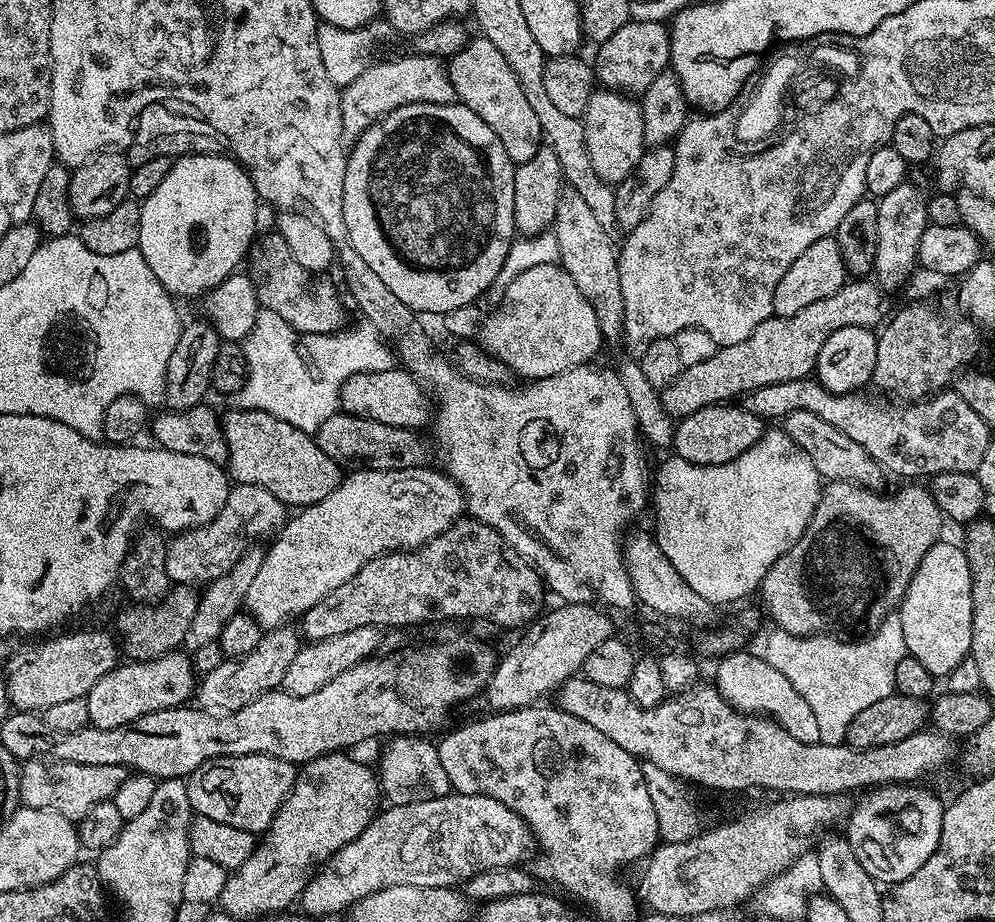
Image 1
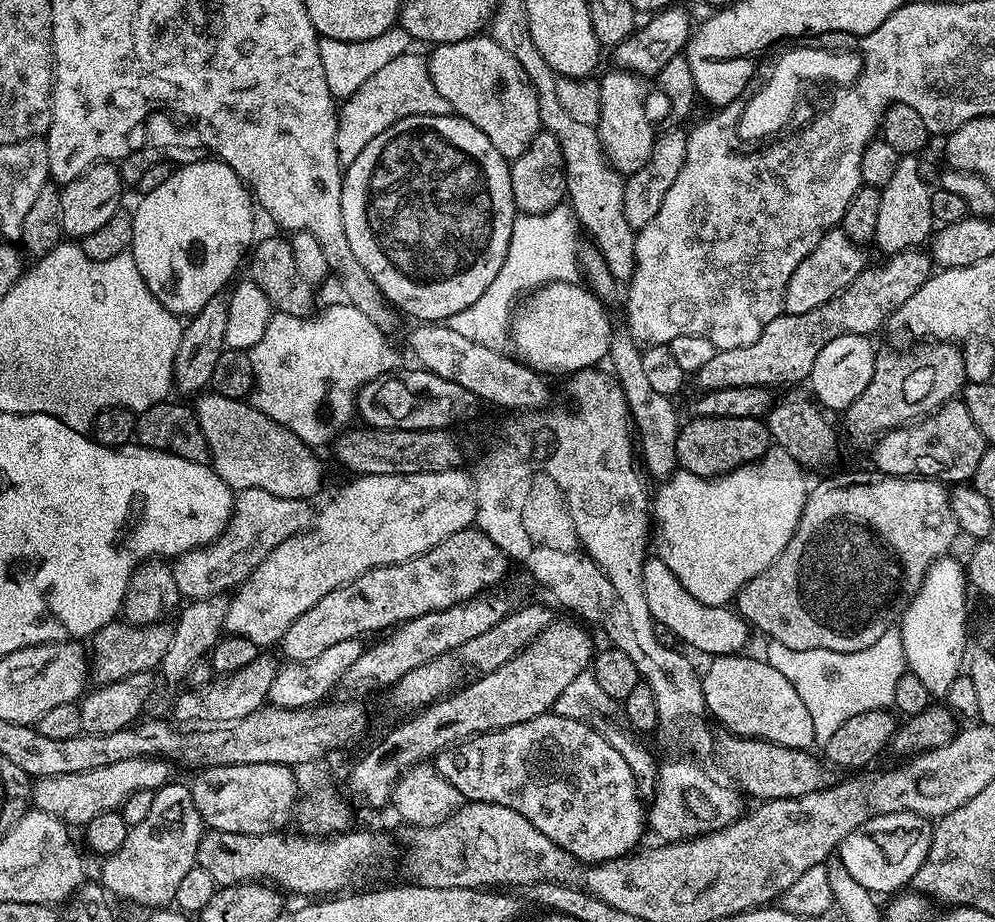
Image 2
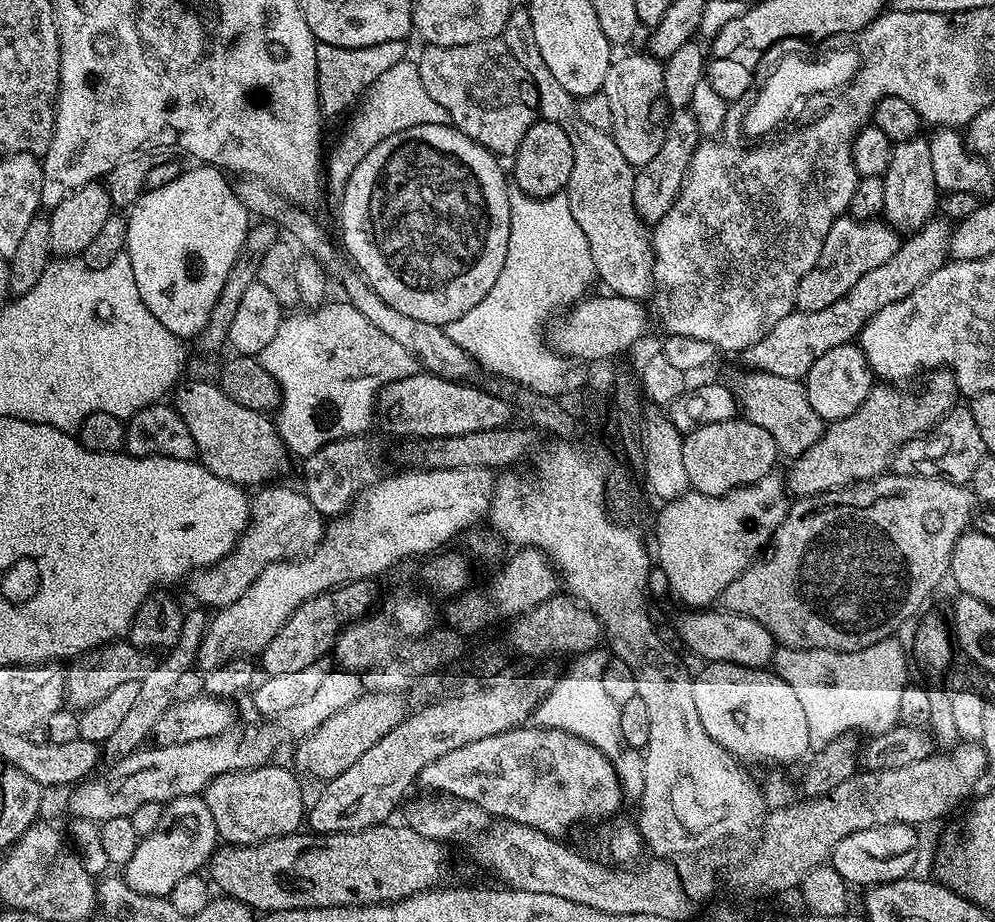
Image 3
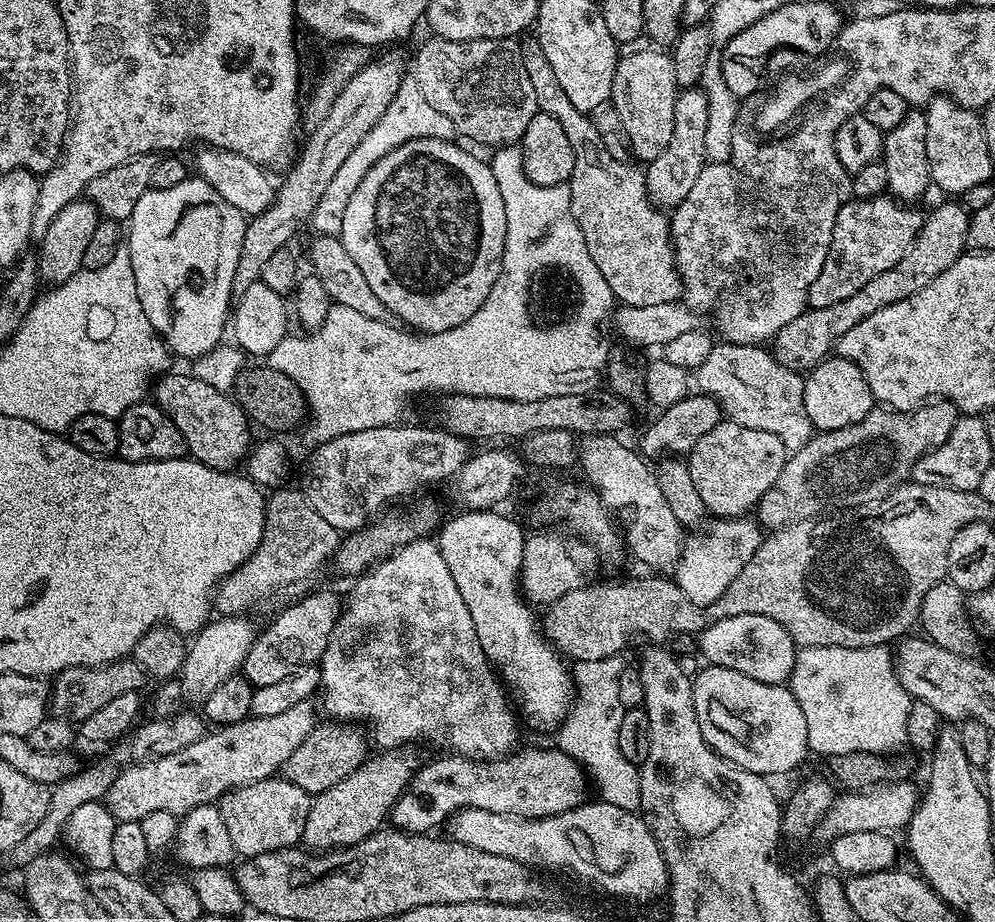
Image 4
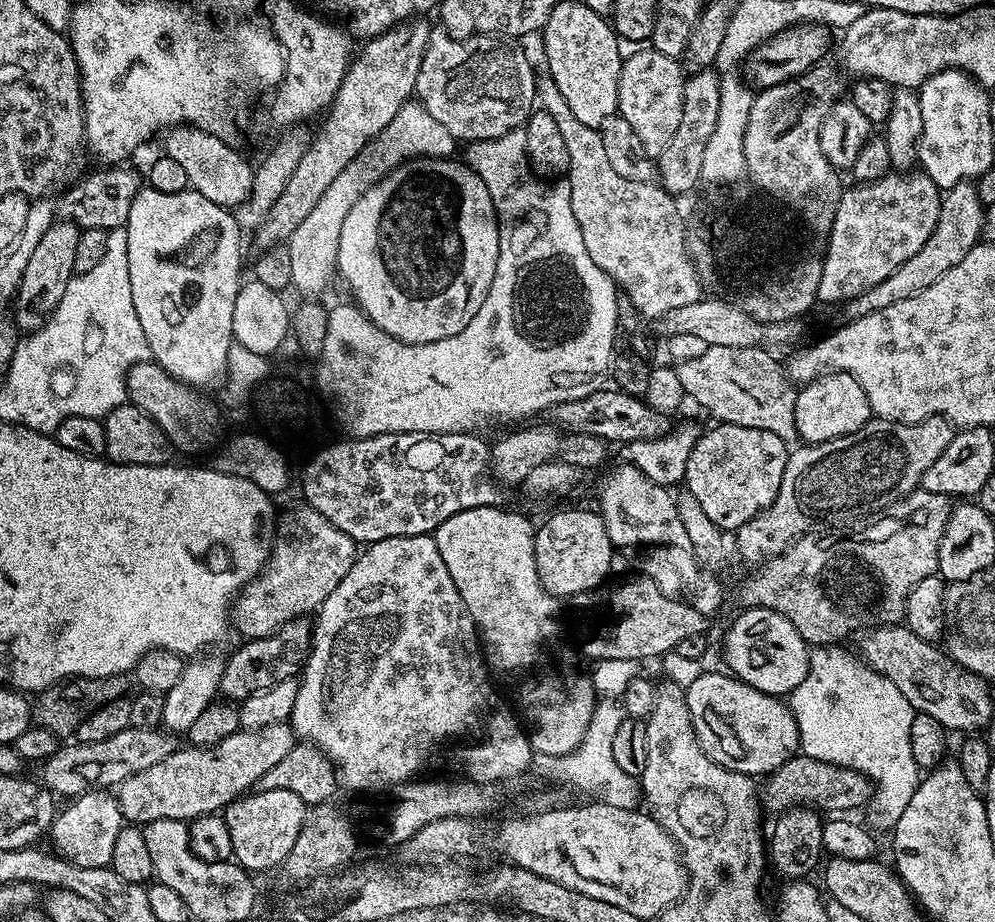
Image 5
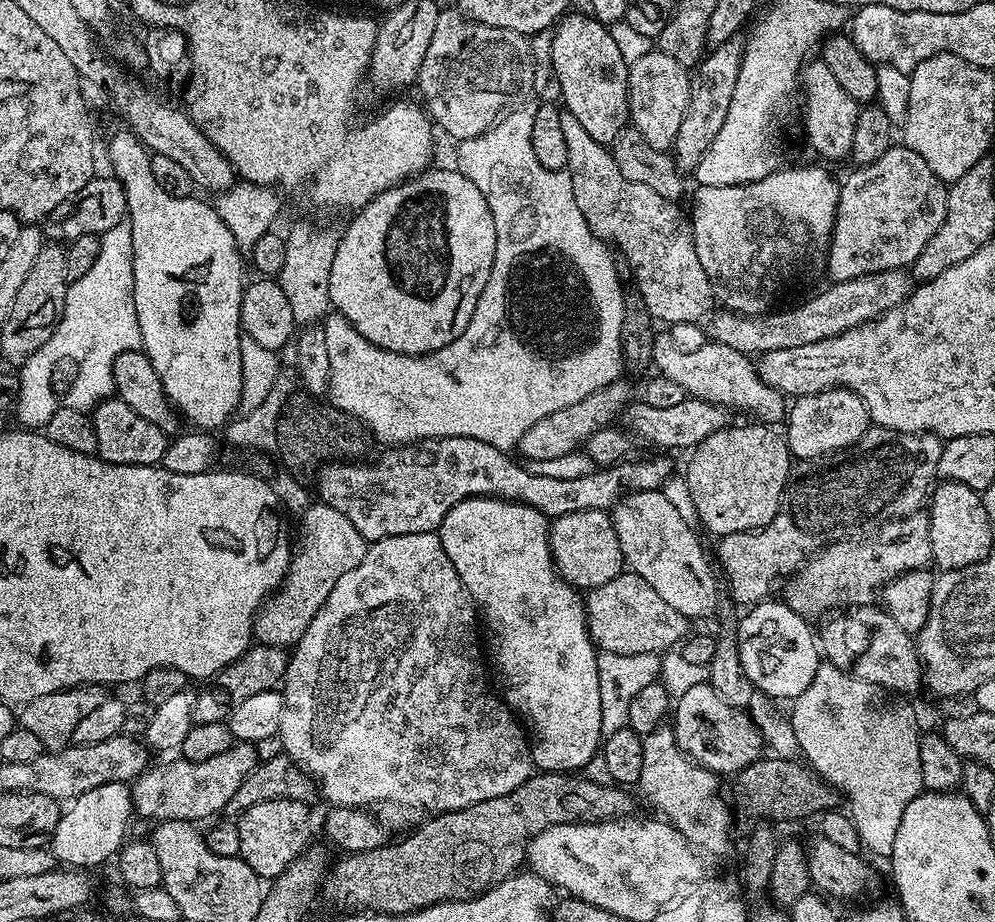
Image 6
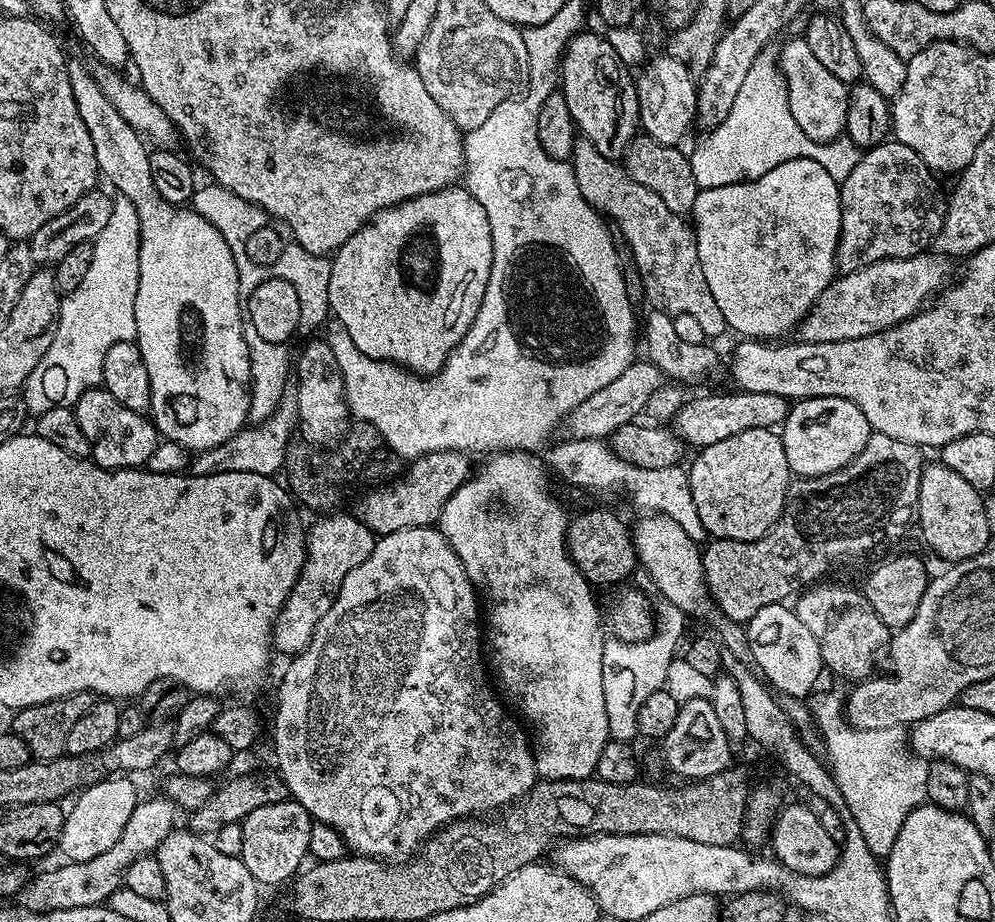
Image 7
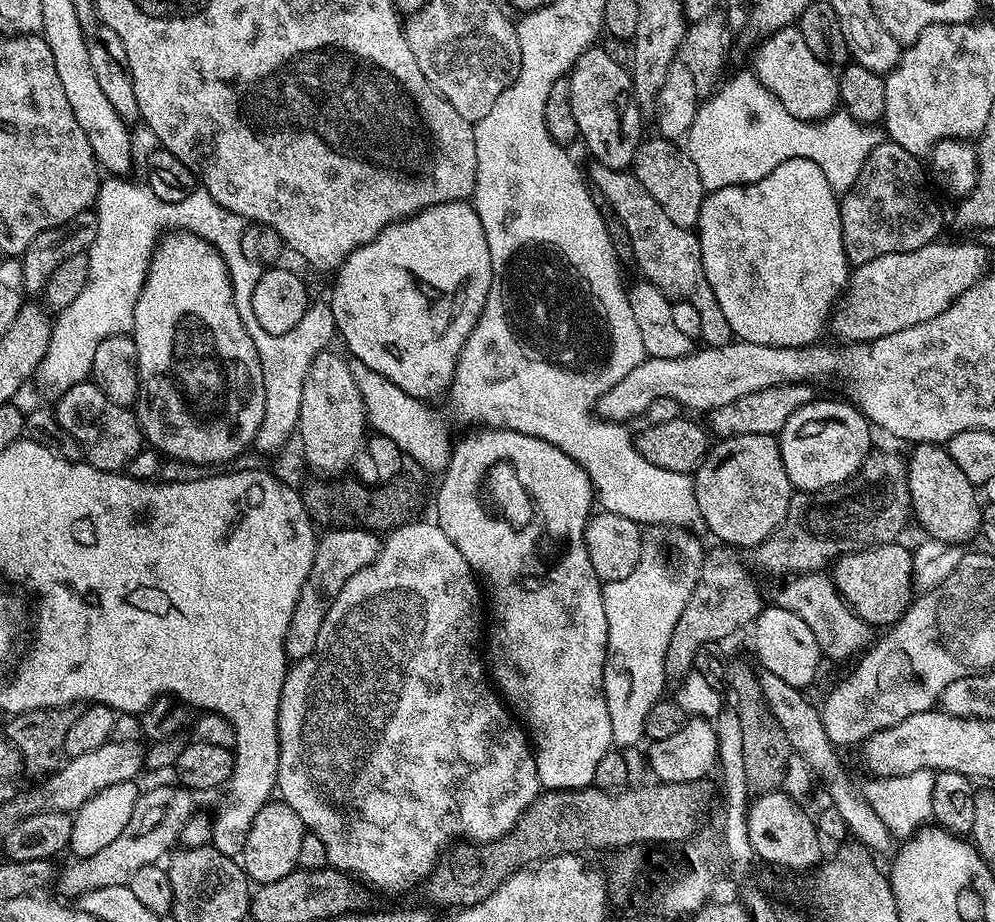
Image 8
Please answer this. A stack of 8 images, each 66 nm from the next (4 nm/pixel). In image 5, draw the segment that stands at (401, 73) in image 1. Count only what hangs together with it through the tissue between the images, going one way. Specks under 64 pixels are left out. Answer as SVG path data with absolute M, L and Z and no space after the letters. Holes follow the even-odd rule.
M409 102L401 106L398 114L394 114L390 126L386 126L386 130L371 141L370 146L352 160L350 166L346 166L342 174L338 174L338 178L334 178L334 182L330 182L326 194L318 198L314 210L310 210L310 215L303 219L298 230L290 234L286 243L290 250L291 287L305 292L303 294L305 297L316 298L331 282L332 276L334 280L338 242L342 238L346 214L350 214L350 206L354 206L354 202L358 202L358 198L362 198L365 190L376 183L383 173L409 158L451 157L455 153L452 152L455 148L458 148L458 142L452 137L450 130L446 130L446 126L442 126L442 122L438 122L438 118L434 118L434 114L430 114L430 110L426 110L423 104Z

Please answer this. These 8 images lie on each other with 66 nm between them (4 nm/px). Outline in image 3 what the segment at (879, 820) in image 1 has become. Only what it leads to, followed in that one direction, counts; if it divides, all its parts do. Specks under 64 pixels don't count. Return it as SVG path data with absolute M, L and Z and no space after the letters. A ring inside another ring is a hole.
M887 824L870 830L858 830L834 846L830 865L848 886L871 886L885 884L887 880L902 880L916 864L916 832L917 829L910 824Z

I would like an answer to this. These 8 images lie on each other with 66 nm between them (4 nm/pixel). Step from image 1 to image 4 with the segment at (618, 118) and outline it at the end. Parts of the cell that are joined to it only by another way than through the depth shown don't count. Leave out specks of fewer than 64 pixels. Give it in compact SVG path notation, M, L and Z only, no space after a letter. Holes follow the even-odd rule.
M647 47L625 51L628 53L617 59L610 101L614 110L618 110L618 118L622 118L622 130L628 139L631 155L637 156L641 162L658 158L658 154L666 150L670 133L674 131L674 102L678 95L671 55L667 51Z

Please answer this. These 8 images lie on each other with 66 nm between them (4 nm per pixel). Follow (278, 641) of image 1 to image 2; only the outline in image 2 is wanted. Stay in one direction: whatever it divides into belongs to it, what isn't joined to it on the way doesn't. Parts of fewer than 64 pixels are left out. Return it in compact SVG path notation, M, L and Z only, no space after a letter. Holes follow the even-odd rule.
M257 654L254 662L227 674L217 675L206 686L188 688L176 700L175 723L180 726L227 726L265 707L270 682L274 682L278 663L272 656Z

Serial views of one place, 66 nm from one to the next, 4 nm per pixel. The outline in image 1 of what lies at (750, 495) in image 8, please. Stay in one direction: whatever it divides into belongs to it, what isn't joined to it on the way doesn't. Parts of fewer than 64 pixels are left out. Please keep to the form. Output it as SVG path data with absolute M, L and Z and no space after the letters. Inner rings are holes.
M729 402L711 404L694 414L679 417L672 433L671 447L675 455L698 466L718 466L745 454L766 431L765 421L750 414L742 406Z

